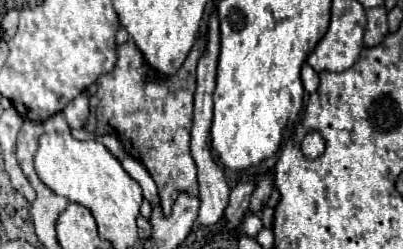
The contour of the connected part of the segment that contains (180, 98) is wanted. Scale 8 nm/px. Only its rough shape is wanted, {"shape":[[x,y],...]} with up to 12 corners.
{"shape":[[197,38],[171,78],[137,46],[97,78],[97,118],[155,180],[163,214],[197,196]]}

